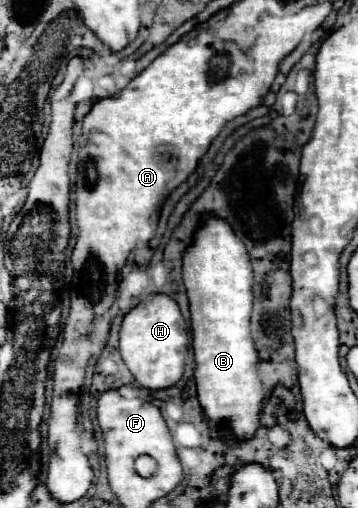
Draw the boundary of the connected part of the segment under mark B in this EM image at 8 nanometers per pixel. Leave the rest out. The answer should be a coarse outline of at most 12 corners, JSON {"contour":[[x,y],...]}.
{"contour":[[205,218],[183,256],[195,382],[211,422],[259,426],[245,244]]}

